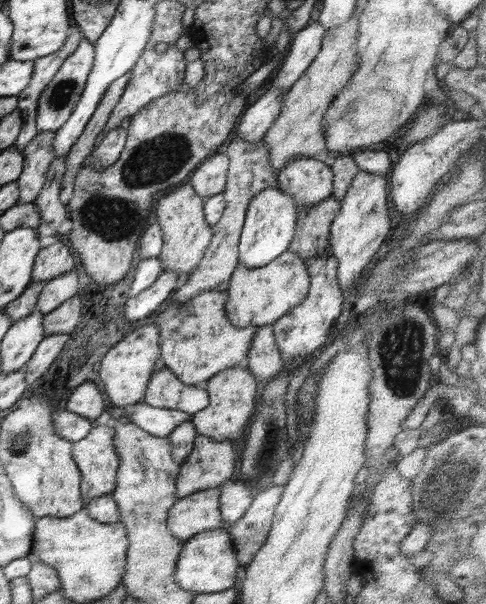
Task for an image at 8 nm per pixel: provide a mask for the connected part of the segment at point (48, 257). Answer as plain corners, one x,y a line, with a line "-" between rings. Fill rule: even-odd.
58,241
43,248
35,258
32,281
48,282
75,269
75,257
69,247

